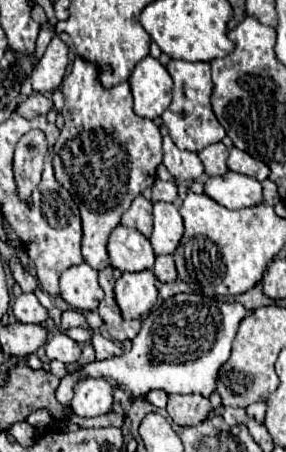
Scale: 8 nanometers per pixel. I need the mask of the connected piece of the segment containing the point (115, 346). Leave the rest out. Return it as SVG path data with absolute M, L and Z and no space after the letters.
M94 333L92 335L92 345L96 349L96 359L102 361L102 359L110 359L114 355L122 355L122 345L112 341L112 339L106 339L102 337L100 333Z

